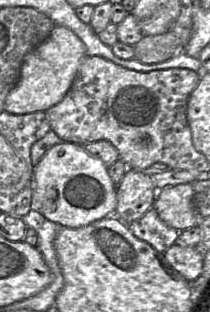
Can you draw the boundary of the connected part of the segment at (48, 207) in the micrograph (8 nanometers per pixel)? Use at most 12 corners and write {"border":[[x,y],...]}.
{"border":[[62,141],[34,167],[32,208],[76,229],[118,218],[109,167]]}

